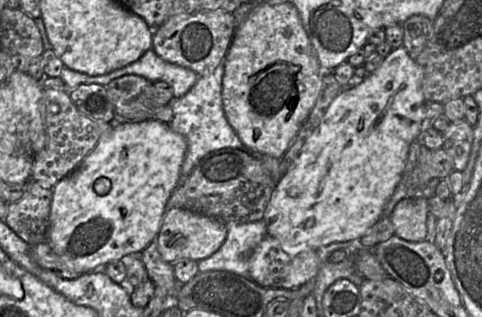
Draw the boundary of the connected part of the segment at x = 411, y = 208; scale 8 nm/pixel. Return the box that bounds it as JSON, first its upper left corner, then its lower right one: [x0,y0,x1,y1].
[391,196,428,242]

